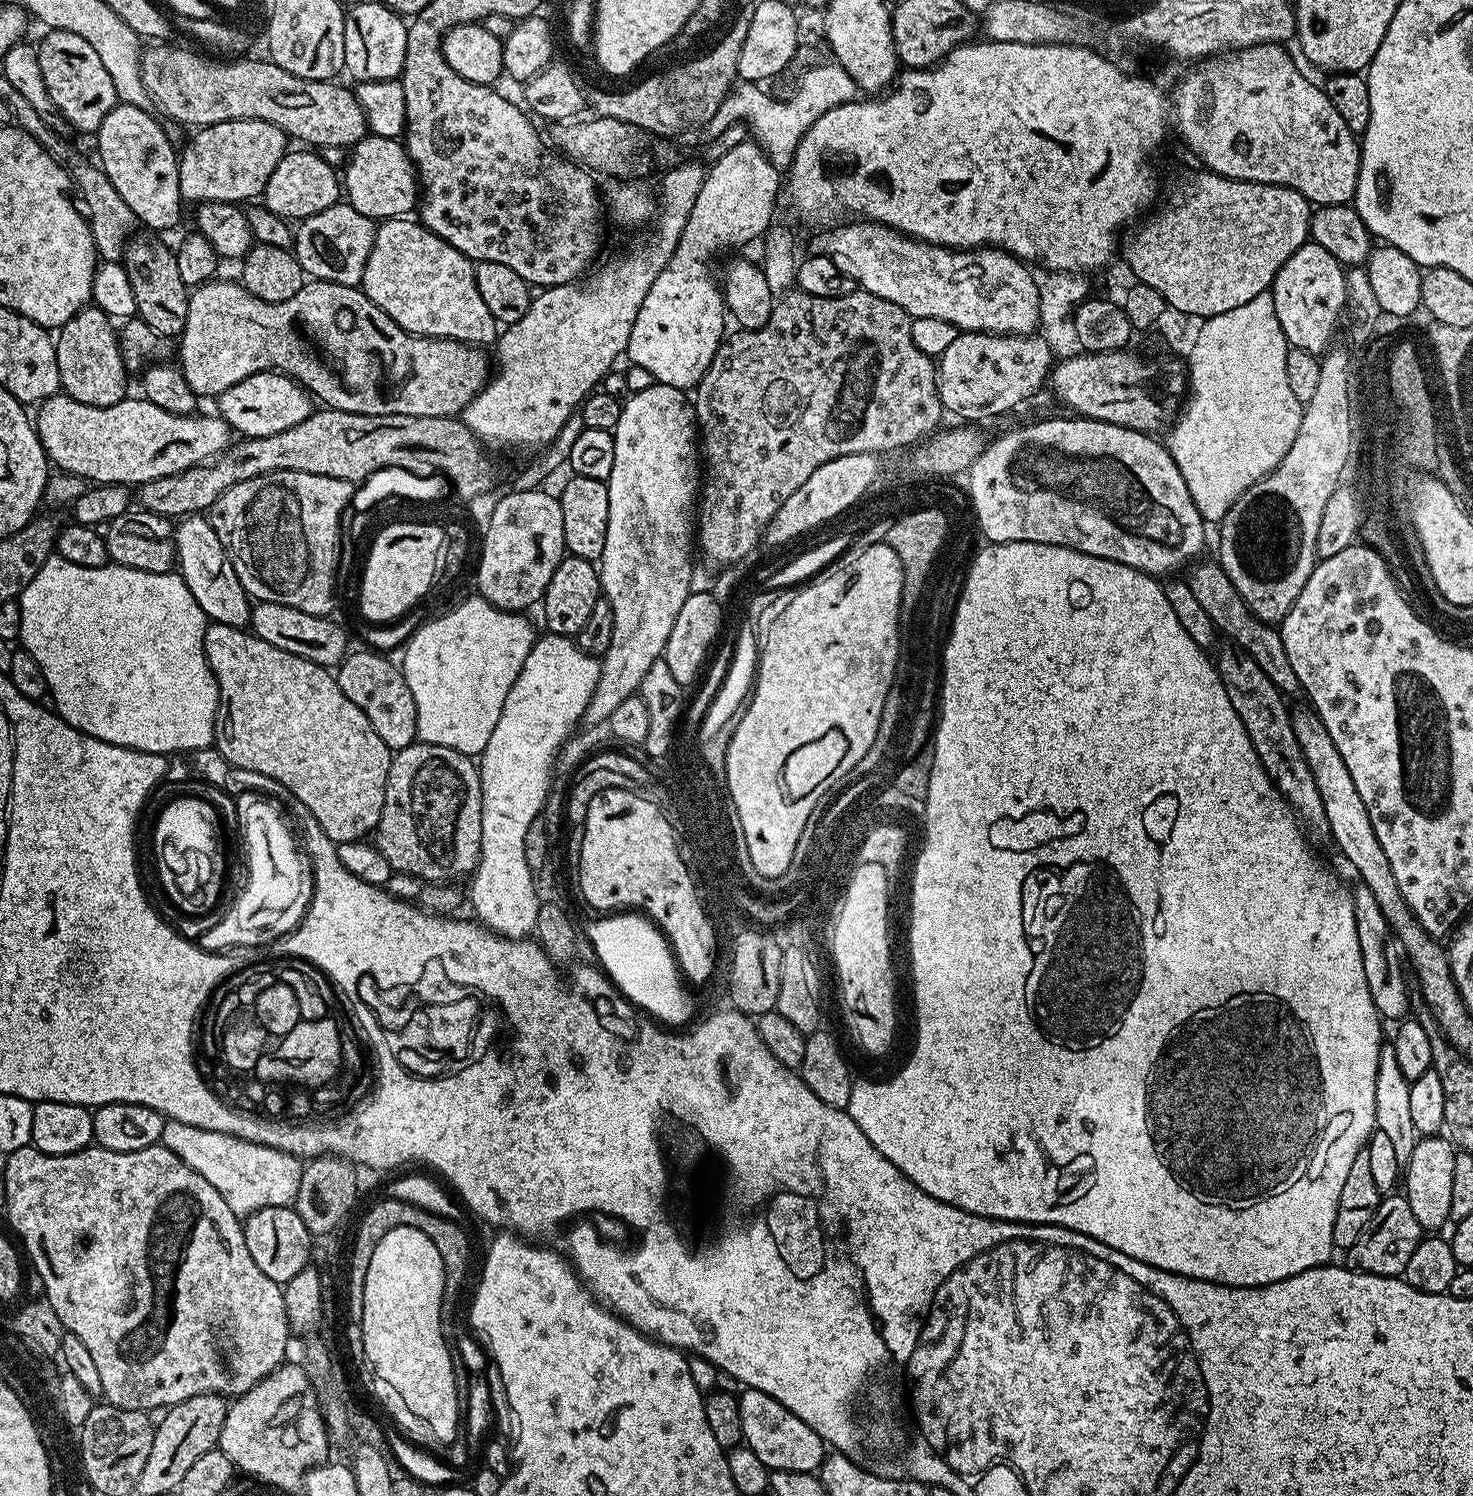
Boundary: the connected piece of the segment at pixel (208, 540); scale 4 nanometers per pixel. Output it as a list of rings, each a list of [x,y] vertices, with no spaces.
[[[204,514],[186,516],[175,525],[175,529],[178,574],[184,579],[186,586],[190,586],[194,602],[202,606],[211,623],[247,629],[252,618],[253,605],[234,570],[227,550],[214,530],[211,519]]]

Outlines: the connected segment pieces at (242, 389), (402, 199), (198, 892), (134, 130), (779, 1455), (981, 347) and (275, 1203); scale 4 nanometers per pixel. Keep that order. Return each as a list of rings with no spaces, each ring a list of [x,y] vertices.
[[[275,370],[259,372],[226,390],[218,397],[218,415],[225,420],[233,433],[244,438],[253,436],[269,436],[282,430],[290,430],[290,426],[298,426],[311,416],[314,411],[314,400],[297,381]]]
[[[367,135],[358,141],[347,157],[347,163],[342,168],[342,192],[358,214],[366,214],[373,218],[404,218],[409,215],[408,208],[415,209],[418,204],[418,177],[408,149],[390,138]]]
[[[196,796],[174,799],[162,812],[154,830],[154,856],[160,882],[175,906],[188,914],[212,909],[221,892],[226,860],[219,851],[217,810]]]
[[[117,103],[94,134],[98,162],[111,185],[130,207],[137,221],[152,230],[166,232],[176,227],[182,216],[180,161],[169,136],[149,109]]]
[[[744,1388],[739,1393],[740,1413],[742,1414],[743,1443],[769,1470],[798,1470],[799,1472],[815,1473],[826,1455],[824,1439],[802,1418],[798,1418],[782,1402],[770,1398],[770,1394],[762,1394],[757,1388]]]
[[[961,331],[954,338],[954,343],[938,358],[936,385],[945,413],[961,416],[964,422],[980,422],[991,416],[1000,416],[1011,408],[1028,400],[1040,387],[1045,387],[1054,367],[1054,355],[1043,336],[1031,335],[996,335],[990,332]]]
[[[165,1119],[164,1129],[160,1135],[160,1143],[166,1150],[174,1150],[190,1170],[202,1174],[222,1198],[234,1210],[234,1214],[241,1218],[247,1218],[250,1213],[257,1212],[263,1208],[287,1208],[292,1206],[298,1194],[299,1183],[305,1165],[301,1157],[292,1156],[289,1152],[280,1152],[277,1148],[267,1148],[254,1142],[246,1142],[242,1138],[234,1138],[230,1134],[218,1134],[214,1130],[198,1130],[198,1126],[186,1126],[186,1122]]]

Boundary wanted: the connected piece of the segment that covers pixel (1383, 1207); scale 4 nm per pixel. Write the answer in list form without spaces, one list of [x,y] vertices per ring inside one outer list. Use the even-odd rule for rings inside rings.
[[[1402,1194],[1387,1195],[1381,1199],[1374,1218],[1367,1224],[1366,1230],[1359,1235],[1358,1241],[1345,1251],[1345,1267],[1352,1271],[1370,1273],[1372,1276],[1401,1277],[1423,1234],[1424,1230],[1414,1218],[1407,1197]]]

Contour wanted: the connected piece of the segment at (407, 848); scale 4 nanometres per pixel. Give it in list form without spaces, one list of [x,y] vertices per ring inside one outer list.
[[[417,742],[399,749],[392,757],[390,774],[386,778],[386,798],[382,806],[380,821],[374,829],[374,843],[376,848],[390,862],[393,872],[405,872],[411,876],[417,876],[425,882],[456,882],[465,876],[471,877],[476,871],[476,865],[480,862],[480,843],[482,842],[482,790],[480,789],[480,769],[477,761],[470,756],[463,756],[458,750],[450,750],[450,746],[434,746]]]

